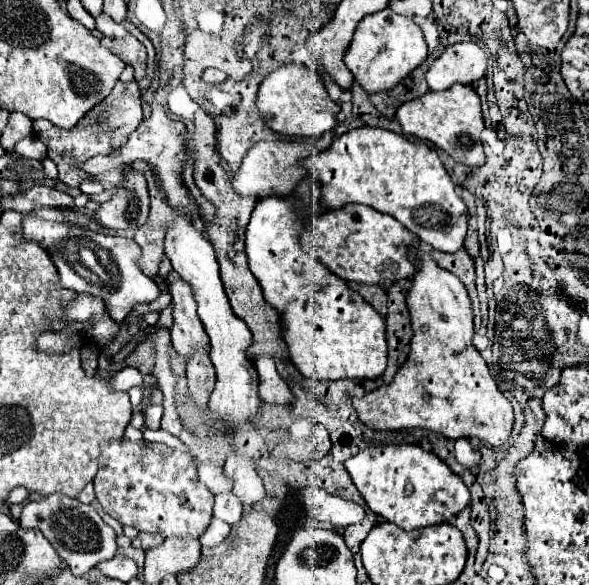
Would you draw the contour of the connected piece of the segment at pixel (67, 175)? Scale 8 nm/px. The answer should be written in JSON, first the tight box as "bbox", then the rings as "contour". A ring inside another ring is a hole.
{"bbox":[34,82,142,186],"contour":[[[116,82],[112,92],[108,94],[108,98],[104,98],[94,110],[90,110],[86,120],[82,120],[76,128],[65,130],[52,126],[48,120],[36,120],[34,134],[48,148],[48,158],[52,158],[56,162],[58,172],[60,172],[58,180],[68,186],[78,186],[82,180],[88,178],[88,174],[82,172],[78,168],[78,164],[82,164],[90,156],[110,154],[112,150],[118,150],[126,142],[128,134],[140,126],[140,122],[142,122],[142,108],[140,108],[138,84],[136,82],[128,82],[128,84]]]}

